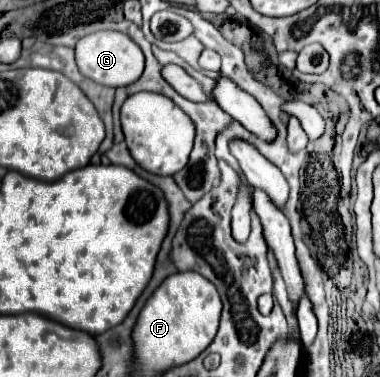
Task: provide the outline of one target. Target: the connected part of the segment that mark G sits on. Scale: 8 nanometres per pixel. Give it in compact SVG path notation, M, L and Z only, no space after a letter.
M95 31L79 39L75 47L75 61L83 77L105 87L125 87L135 83L141 77L145 65L145 57L139 45L119 31Z

